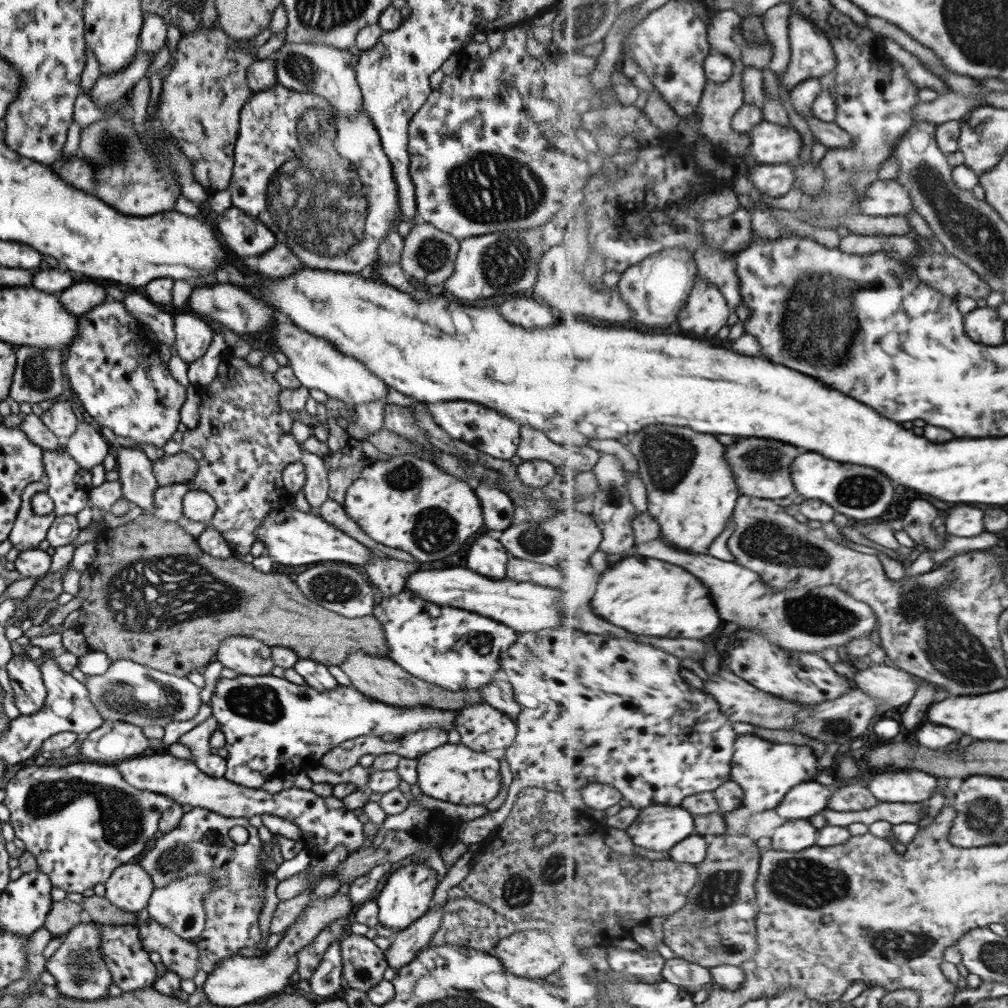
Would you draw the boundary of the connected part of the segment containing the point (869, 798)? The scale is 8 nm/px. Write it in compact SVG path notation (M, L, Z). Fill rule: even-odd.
M851 782L838 790L828 800L828 808L837 812L859 812L873 808L880 800L870 791L867 786L861 786L857 782Z

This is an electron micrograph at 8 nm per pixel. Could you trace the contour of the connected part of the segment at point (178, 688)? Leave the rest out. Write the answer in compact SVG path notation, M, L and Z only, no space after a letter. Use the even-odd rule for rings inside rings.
M127 659L110 662L103 674L86 676L82 684L88 691L89 703L103 720L123 721L140 729L147 724L164 727L168 722L191 720L201 704L200 688L186 677L153 670Z

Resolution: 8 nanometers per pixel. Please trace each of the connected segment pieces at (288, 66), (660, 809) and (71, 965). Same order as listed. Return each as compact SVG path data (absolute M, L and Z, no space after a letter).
M312 42L283 43L272 56L278 84L299 94L313 94L329 102L339 118L353 118L363 108L360 88L354 75L357 56L347 49Z
M653 805L640 809L637 820L626 830L644 849L669 853L696 832L696 818L683 805Z
M84 918L59 937L62 938L60 946L53 951L45 965L45 971L55 980L54 988L57 994L70 999L85 998L88 1001L107 997L105 989L110 985L110 974L98 950L102 936L100 936L100 927L97 923Z

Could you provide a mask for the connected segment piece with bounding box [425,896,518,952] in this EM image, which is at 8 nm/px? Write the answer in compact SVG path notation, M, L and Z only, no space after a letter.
M467 896L464 898L446 898L437 930L433 932L425 947L441 946L442 943L448 943L488 952L497 941L513 932L518 932L517 923L505 920L500 914L484 904L475 902Z

